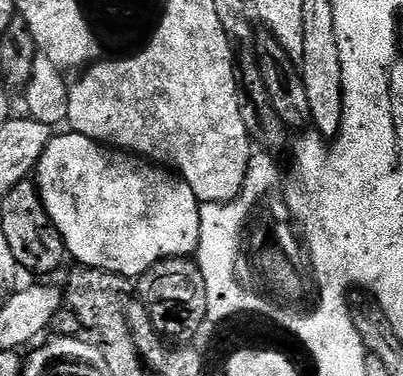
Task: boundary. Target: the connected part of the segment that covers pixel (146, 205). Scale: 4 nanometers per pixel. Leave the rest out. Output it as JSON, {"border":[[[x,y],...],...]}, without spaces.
{"border":[[[65,132],[59,136],[51,137],[48,148],[44,148],[42,159],[38,161],[36,167],[36,185],[38,195],[42,198],[44,208],[48,212],[50,219],[56,224],[60,236],[66,245],[66,253],[79,266],[91,266],[97,270],[107,270],[113,274],[120,274],[127,280],[137,280],[144,272],[151,270],[156,263],[163,258],[184,258],[193,255],[200,244],[200,203],[198,198],[188,188],[188,184],[183,178],[178,177],[173,172],[167,172],[163,167],[129,152],[123,152],[117,148],[111,148],[100,142],[93,142],[88,136]]]}

